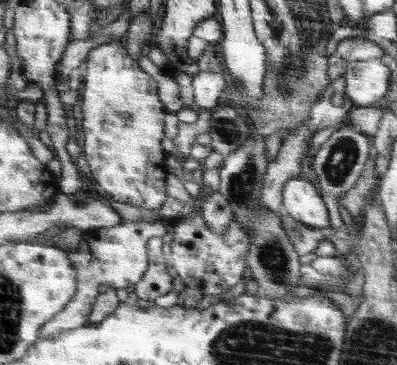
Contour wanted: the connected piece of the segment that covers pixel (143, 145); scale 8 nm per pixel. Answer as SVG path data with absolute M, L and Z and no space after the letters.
M120 39L93 48L83 81L85 156L94 179L115 200L162 209L170 199L167 156L163 147L168 110L159 97L159 83L143 71Z

